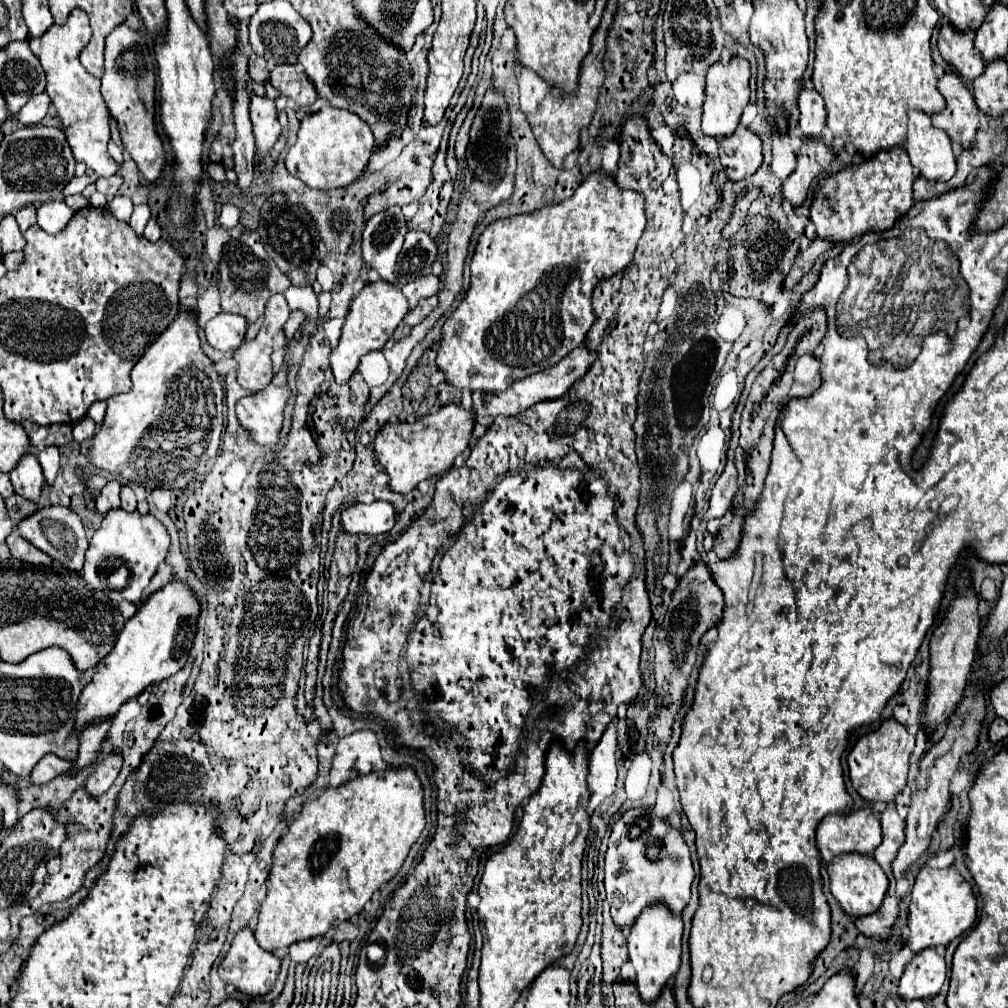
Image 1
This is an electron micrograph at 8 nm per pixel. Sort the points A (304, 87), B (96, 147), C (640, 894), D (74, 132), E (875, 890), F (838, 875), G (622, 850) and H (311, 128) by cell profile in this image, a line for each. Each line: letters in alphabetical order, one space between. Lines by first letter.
A
B D
C G
E F
H

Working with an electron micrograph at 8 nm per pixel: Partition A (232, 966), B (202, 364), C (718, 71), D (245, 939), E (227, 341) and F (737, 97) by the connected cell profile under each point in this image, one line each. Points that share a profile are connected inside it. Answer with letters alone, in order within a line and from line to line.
A D
B
C F
E

